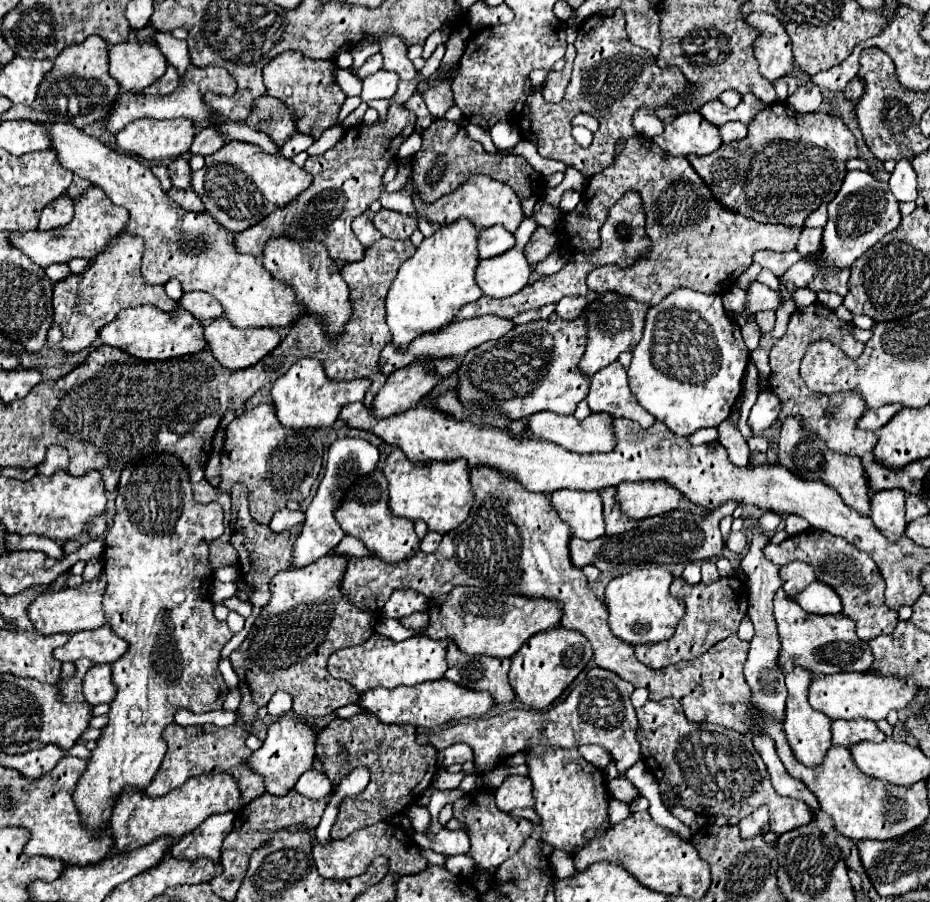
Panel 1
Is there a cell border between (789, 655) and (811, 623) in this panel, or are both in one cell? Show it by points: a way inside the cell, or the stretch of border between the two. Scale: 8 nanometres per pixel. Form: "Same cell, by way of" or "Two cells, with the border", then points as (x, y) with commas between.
Same cell, by way of (799, 638)

